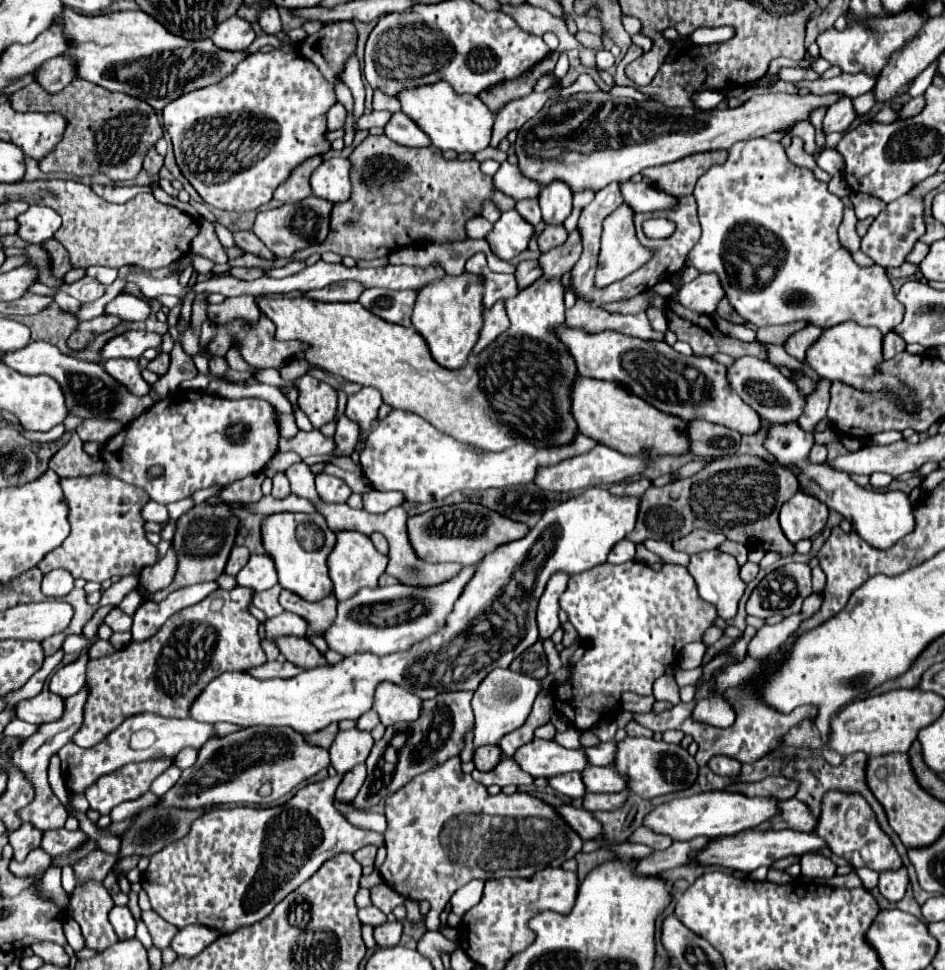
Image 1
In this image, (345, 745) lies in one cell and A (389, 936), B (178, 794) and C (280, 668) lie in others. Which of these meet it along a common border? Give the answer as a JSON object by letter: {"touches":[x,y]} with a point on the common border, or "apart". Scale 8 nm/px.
{"A":"apart","B":{"touches":[329,756]},"C":"apart"}

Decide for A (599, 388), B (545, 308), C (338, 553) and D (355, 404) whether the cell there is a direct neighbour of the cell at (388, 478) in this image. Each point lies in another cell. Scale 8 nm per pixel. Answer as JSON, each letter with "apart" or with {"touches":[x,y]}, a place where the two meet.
{"A":{"touches":[588,437]},"B":{"touches":[435,427]},"C":"apart","D":{"touches":[367,438]}}

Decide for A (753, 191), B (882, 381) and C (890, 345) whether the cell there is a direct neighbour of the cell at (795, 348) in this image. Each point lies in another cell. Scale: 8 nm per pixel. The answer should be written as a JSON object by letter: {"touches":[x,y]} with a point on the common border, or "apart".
{"A":{"touches":[816,326]},"B":{"touches":[811,345]},"C":"apart"}

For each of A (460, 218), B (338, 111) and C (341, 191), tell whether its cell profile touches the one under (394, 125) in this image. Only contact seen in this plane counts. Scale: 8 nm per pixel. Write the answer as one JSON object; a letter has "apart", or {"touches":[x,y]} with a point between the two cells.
{"A":{"touches":[405,145]},"B":"apart","C":"apart"}

